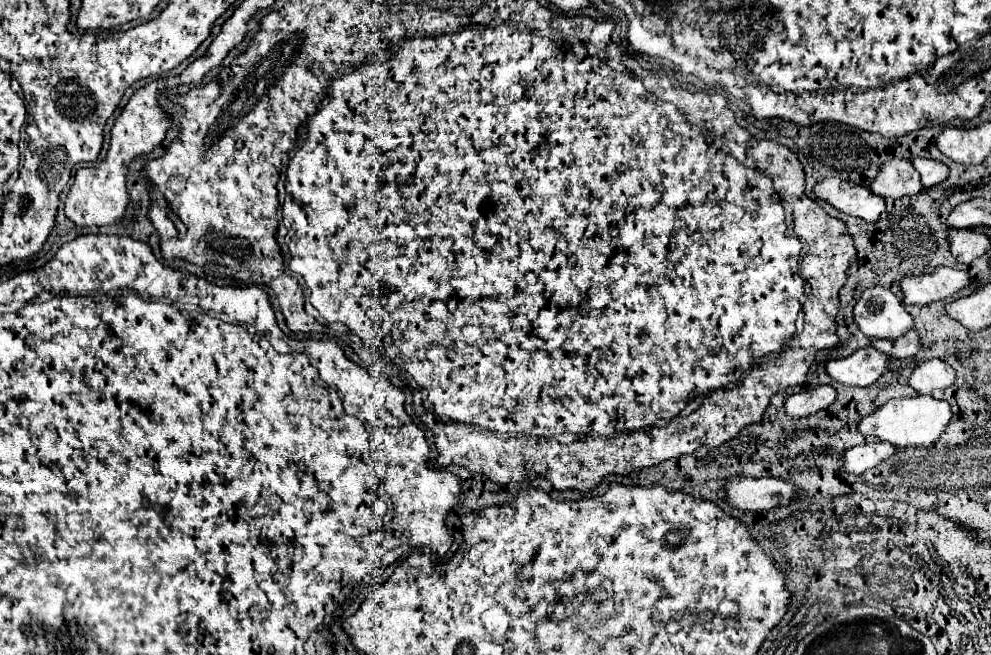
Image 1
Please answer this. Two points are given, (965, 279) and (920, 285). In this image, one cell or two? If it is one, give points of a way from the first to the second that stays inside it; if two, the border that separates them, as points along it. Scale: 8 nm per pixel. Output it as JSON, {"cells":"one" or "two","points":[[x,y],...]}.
{"cells":"one","points":[[933,284]]}

